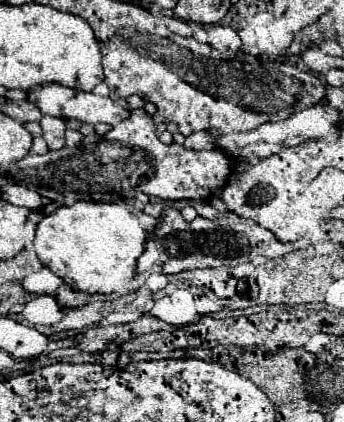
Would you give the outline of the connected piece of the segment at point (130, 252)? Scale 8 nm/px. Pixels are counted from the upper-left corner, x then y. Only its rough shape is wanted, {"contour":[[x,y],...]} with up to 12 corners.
{"contour":[[78,200],[38,222],[40,262],[72,290],[134,278],[144,230]]}

